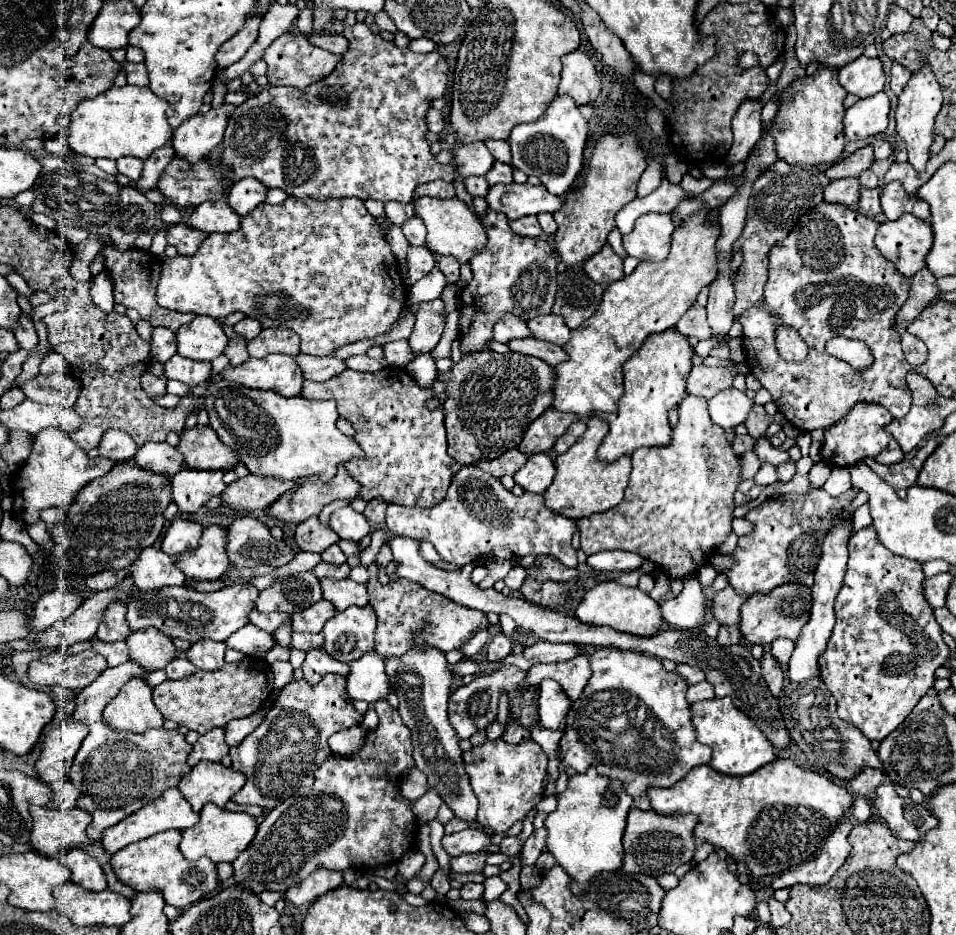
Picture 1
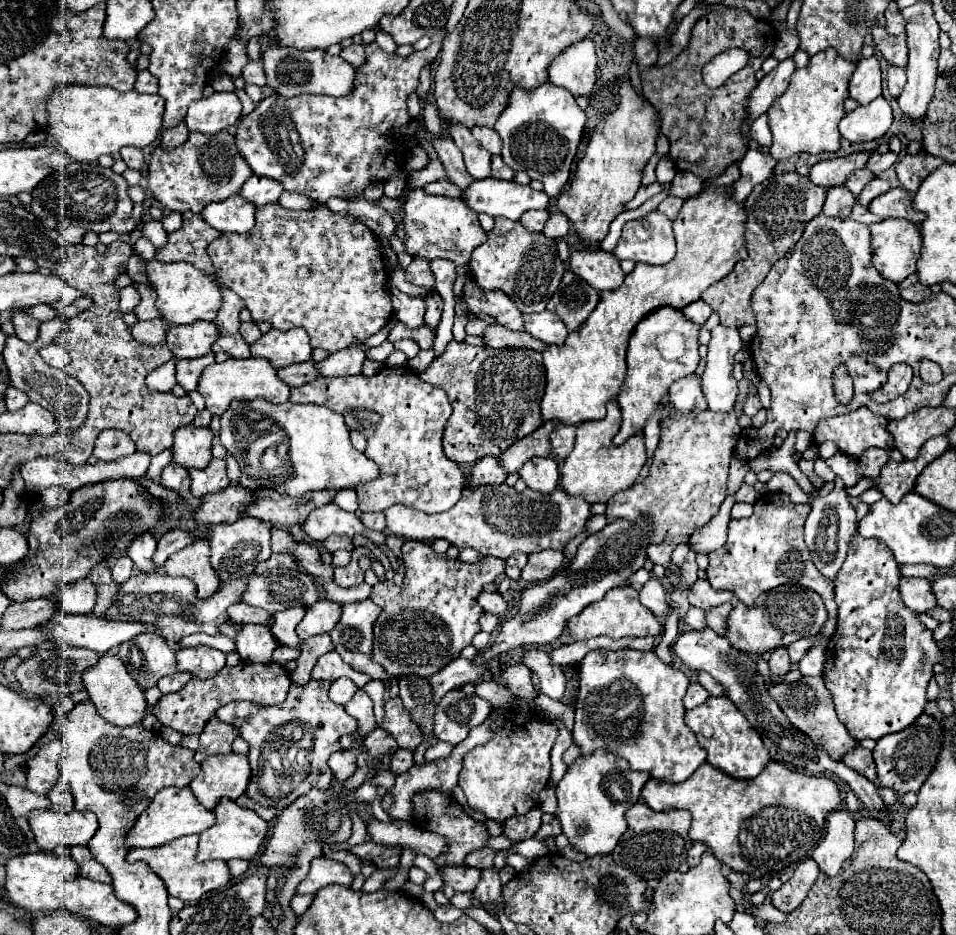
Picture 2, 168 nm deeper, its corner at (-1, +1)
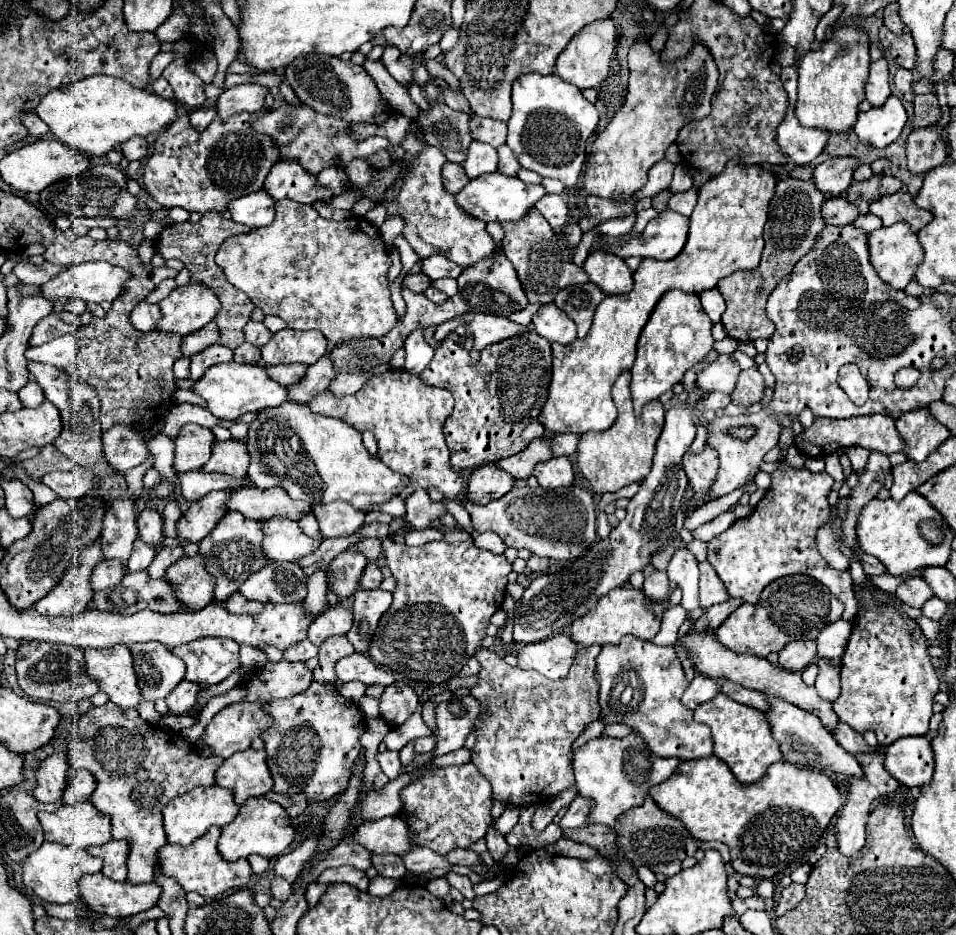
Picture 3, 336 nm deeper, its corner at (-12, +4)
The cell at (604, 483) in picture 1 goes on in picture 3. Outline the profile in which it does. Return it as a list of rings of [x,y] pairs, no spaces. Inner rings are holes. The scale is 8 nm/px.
[[[629,371],[621,373],[613,385],[613,401],[619,409],[617,421],[605,431],[589,431],[583,433],[577,447],[577,465],[583,477],[591,483],[595,493],[615,493],[621,487],[627,487],[635,481],[643,481],[651,471],[653,453],[655,453],[655,439],[659,439],[659,431],[663,429],[663,415],[665,409],[659,401],[647,403],[643,407],[643,415],[635,417],[631,393],[629,393]]]

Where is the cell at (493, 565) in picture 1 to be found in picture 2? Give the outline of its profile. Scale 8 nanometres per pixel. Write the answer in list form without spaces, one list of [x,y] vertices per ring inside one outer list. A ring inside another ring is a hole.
[[[406,540],[404,544],[406,576],[400,586],[392,580],[382,580],[372,588],[372,600],[382,608],[374,624],[372,660],[380,664],[390,676],[416,674],[430,678],[440,672],[448,662],[472,644],[474,634],[480,632],[478,618],[482,608],[476,598],[482,586],[492,584],[502,572],[506,562],[482,556],[478,562],[468,564],[462,560],[450,560],[446,554],[438,554],[428,542]]]

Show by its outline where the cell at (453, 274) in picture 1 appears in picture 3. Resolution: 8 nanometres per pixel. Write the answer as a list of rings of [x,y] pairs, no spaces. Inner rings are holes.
[[[433,255],[425,261],[421,261],[423,273],[429,279],[439,279],[439,277],[459,277],[461,275],[461,267],[457,263],[451,263],[449,259],[445,259],[443,255]]]

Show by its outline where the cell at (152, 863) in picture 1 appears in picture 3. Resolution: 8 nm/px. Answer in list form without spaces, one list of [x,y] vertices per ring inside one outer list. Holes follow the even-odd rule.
[[[211,827],[207,835],[195,839],[189,847],[179,847],[179,845],[165,845],[159,849],[157,859],[159,859],[159,869],[165,877],[177,879],[177,883],[185,891],[195,891],[203,897],[215,897],[217,893],[223,893],[227,889],[239,889],[245,887],[249,877],[251,877],[251,867],[247,859],[237,859],[237,861],[225,861],[217,853],[217,839],[219,839],[219,827]]]

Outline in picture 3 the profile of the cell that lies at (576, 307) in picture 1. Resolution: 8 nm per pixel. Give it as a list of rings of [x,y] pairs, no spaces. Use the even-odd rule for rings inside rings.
[[[583,283],[561,289],[555,297],[555,305],[563,309],[577,323],[577,337],[585,337],[591,329],[591,321],[597,305],[605,299],[605,293],[595,283]]]

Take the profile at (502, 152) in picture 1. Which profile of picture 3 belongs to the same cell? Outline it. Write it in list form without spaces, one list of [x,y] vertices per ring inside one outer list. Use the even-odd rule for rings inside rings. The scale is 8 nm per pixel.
[[[477,115],[471,117],[471,135],[477,141],[485,141],[493,147],[499,147],[507,139],[507,125],[495,119],[481,119]]]

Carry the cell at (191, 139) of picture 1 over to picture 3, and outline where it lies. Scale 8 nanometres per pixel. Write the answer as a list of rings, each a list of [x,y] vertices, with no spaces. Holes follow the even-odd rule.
[[[253,83],[225,89],[215,103],[217,119],[227,119],[227,117],[243,113],[243,111],[253,115],[253,113],[261,111],[265,95],[267,95],[267,89],[261,85],[253,85]]]

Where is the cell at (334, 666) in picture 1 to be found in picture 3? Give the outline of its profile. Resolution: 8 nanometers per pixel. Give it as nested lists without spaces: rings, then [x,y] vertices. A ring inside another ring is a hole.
[[[353,653],[349,657],[339,659],[339,663],[335,665],[337,671],[337,679],[339,681],[361,681],[365,685],[373,685],[373,683],[381,683],[381,685],[391,685],[395,681],[393,673],[377,667],[367,655],[359,655]]]

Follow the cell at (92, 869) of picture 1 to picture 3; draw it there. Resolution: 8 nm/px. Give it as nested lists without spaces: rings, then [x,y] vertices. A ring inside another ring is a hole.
[[[109,841],[99,847],[87,847],[87,853],[93,857],[103,859],[103,869],[101,873],[113,881],[125,881],[127,877],[127,841]]]

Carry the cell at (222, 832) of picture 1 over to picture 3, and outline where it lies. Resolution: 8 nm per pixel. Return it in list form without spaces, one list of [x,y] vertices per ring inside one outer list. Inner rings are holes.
[[[255,797],[255,799],[247,799],[247,803],[241,805],[239,815],[227,827],[221,829],[217,849],[219,849],[219,855],[227,861],[237,861],[253,853],[271,859],[281,855],[291,845],[293,839],[295,839],[295,829],[291,827],[291,821],[285,809],[279,803],[267,801],[265,797]]]

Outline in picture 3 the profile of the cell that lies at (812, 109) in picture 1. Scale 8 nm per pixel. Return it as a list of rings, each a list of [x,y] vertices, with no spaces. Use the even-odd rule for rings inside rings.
[[[839,27],[819,51],[809,51],[799,63],[799,95],[795,117],[803,127],[823,127],[829,133],[847,133],[855,119],[857,107],[865,99],[865,81],[869,75],[869,39],[855,27]]]

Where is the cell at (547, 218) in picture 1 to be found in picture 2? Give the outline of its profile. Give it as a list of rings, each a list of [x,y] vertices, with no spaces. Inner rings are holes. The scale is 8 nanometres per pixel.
[[[552,212],[552,214],[550,214],[550,220],[546,222],[544,234],[546,234],[548,238],[562,238],[562,236],[568,234],[568,230],[570,230],[568,218],[566,218],[564,214],[560,214],[560,212]]]

